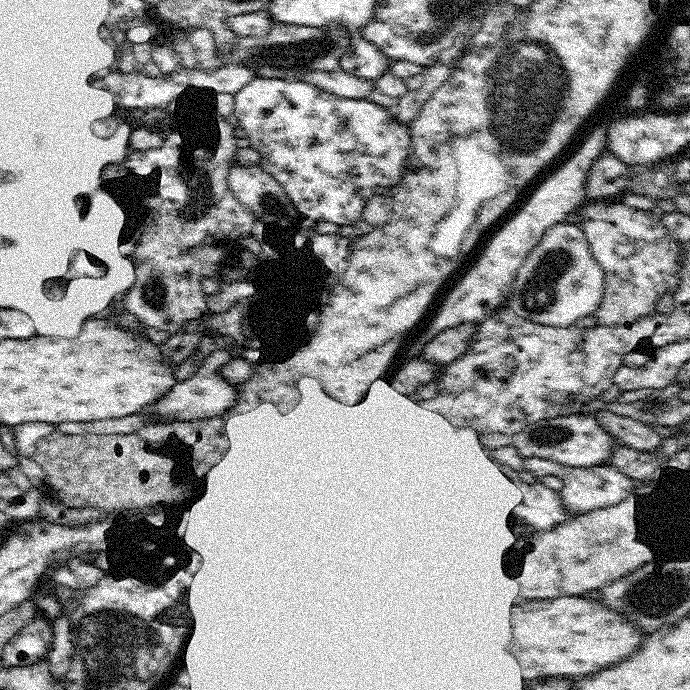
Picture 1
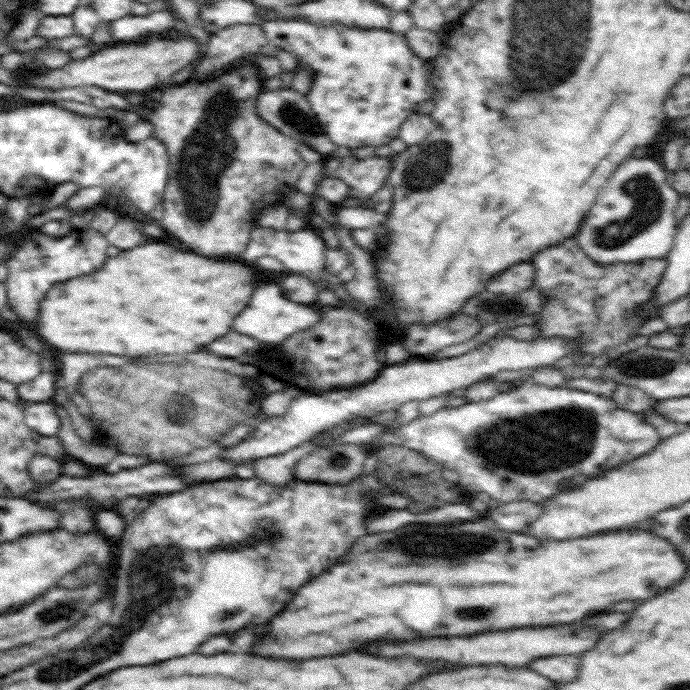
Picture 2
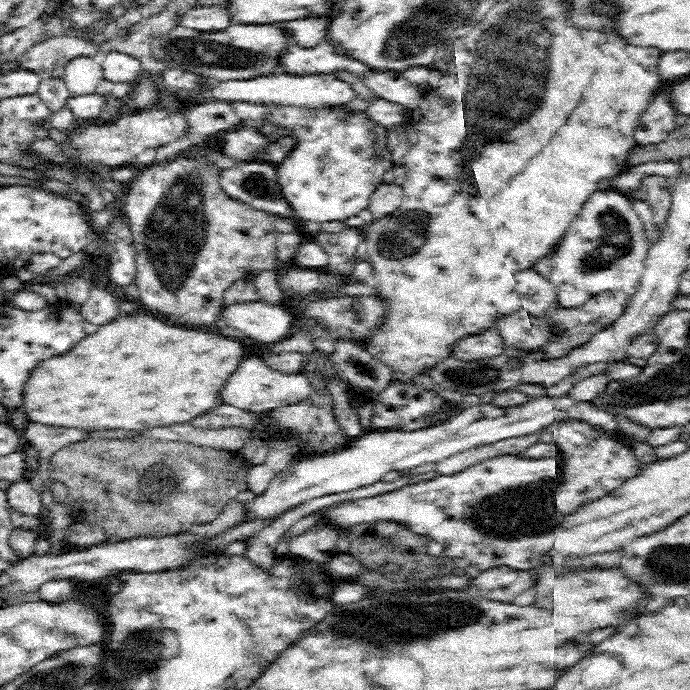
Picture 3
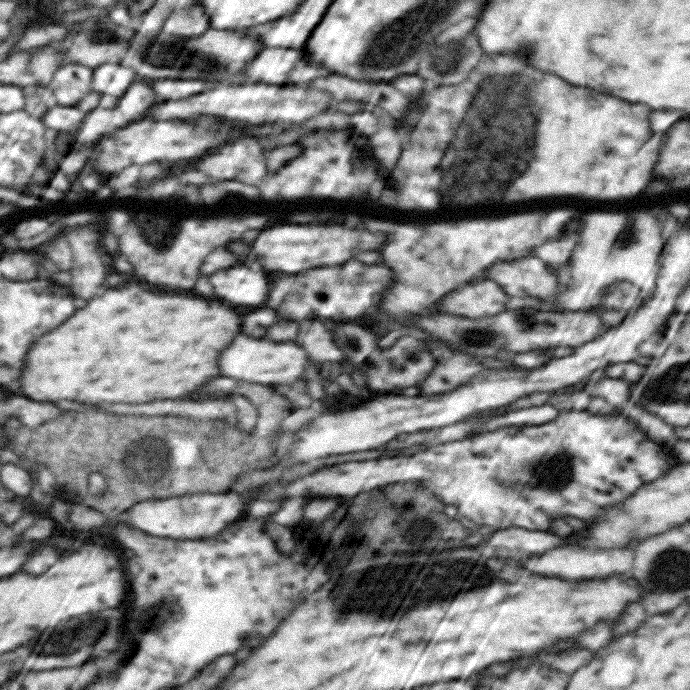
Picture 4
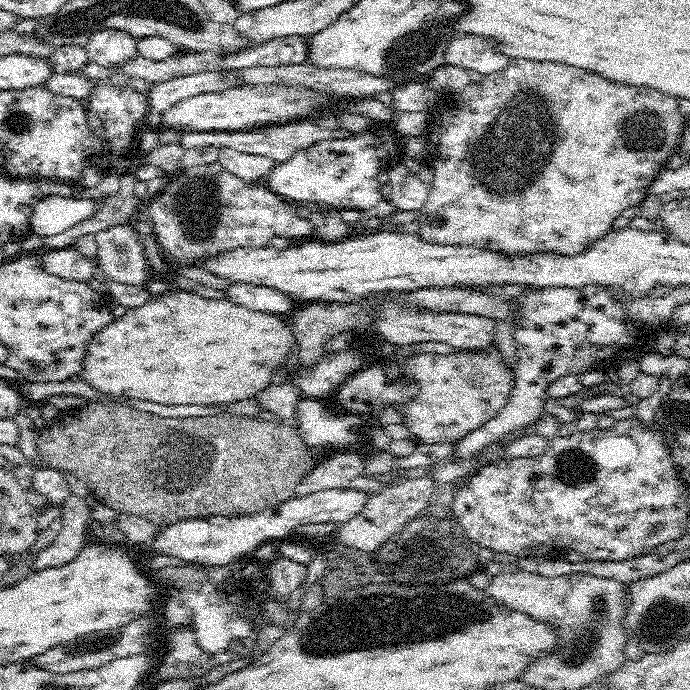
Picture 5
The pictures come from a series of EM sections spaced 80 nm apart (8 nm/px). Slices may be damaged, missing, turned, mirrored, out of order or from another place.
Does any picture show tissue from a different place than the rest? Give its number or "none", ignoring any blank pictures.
none

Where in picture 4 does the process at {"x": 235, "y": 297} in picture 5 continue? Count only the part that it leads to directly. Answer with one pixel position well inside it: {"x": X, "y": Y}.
{"x": 239, "y": 284}

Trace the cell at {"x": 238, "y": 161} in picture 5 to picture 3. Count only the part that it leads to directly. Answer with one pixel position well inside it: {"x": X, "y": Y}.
{"x": 255, "y": 184}

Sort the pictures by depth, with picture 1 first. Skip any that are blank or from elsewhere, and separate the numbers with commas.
1, 2, 3, 4, 5

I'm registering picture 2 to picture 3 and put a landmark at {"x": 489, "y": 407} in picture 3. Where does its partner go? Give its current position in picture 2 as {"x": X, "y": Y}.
{"x": 514, "y": 338}

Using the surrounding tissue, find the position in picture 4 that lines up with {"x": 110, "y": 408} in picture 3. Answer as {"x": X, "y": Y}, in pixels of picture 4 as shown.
{"x": 95, "y": 384}

